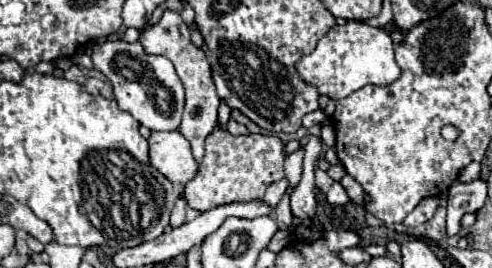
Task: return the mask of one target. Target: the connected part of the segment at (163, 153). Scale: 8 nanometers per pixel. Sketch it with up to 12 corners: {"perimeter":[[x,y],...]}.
{"perimeter":[[152,132],[150,164],[172,184],[198,174],[188,140]]}

